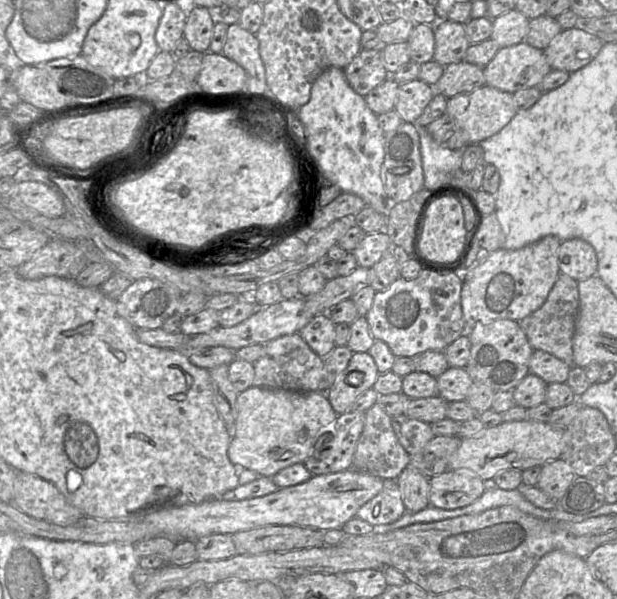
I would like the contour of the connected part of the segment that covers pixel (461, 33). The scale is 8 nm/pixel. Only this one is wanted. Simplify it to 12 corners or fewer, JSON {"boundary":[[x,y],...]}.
{"boundary":[[434,23],[434,60],[464,59],[470,42],[465,24]]}

